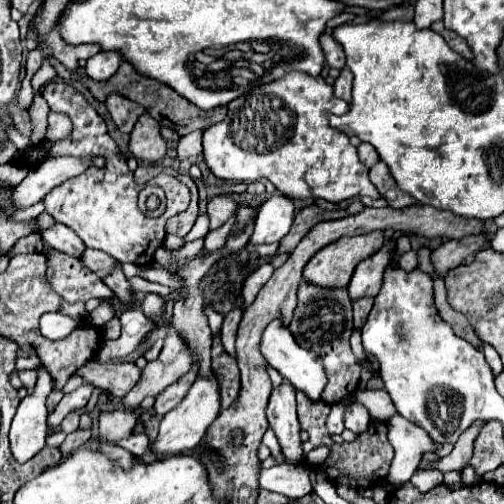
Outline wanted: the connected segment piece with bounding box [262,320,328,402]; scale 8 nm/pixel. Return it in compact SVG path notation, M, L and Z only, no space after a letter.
M274 320L274 324L268 324L268 328L264 330L264 344L262 344L262 352L264 352L264 358L268 360L268 364L272 368L276 368L296 390L304 392L308 396L308 400L312 402L320 402L322 398L322 392L326 388L326 370L324 370L324 364L320 360L320 356L316 352L308 352L304 348L300 348L296 344L296 340L292 338L290 330L284 328L280 324L280 320Z

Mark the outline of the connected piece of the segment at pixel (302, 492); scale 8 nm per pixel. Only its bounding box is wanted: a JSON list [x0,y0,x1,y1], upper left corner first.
[260,464,312,498]

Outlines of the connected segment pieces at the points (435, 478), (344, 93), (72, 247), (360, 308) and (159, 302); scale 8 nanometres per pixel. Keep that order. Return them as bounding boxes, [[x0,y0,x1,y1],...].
[[410,470,444,494],[334,68,352,102],[42,222,86,258],[354,296,374,330],[142,294,164,318]]

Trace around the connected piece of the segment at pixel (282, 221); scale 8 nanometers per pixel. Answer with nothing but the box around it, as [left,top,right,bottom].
[250,194,294,244]

